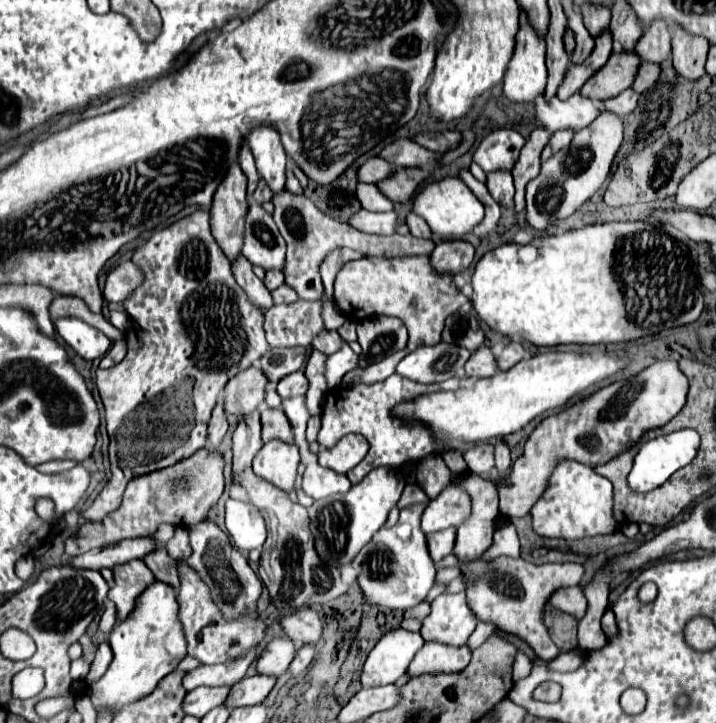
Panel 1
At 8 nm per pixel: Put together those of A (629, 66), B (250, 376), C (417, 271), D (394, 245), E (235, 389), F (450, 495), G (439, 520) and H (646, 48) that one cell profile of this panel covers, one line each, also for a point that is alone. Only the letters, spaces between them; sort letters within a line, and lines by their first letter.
A
B E
C
D
F G
H

